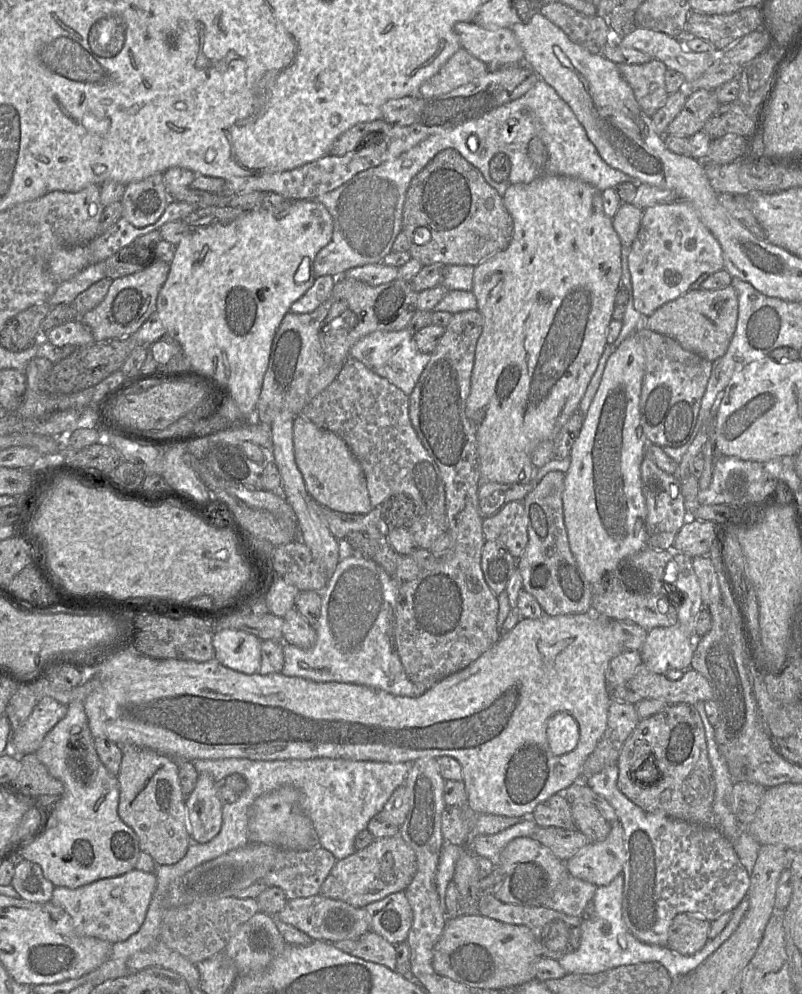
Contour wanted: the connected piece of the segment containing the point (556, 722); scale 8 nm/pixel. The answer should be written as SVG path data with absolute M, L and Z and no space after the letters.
M558 713L548 722L547 738L551 751L556 756L571 752L579 741L579 726L573 716Z

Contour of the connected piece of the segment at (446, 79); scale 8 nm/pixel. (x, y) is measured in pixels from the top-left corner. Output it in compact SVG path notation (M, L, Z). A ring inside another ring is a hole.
M464 48L456 51L437 73L417 89L420 98L432 98L452 91L487 73L490 67Z

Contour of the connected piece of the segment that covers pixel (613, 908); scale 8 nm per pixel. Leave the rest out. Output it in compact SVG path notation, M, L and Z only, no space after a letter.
M621 872L608 885L597 886L593 902L595 918L581 921L581 941L579 947L559 959L559 964L567 973L598 973L622 965L641 962L658 962L666 968L671 977L680 978L700 965L715 952L736 930L747 909L747 896L732 911L732 917L725 928L713 939L709 939L702 949L692 955L682 955L668 946L648 944L638 940L627 928L622 916L622 896L624 876Z

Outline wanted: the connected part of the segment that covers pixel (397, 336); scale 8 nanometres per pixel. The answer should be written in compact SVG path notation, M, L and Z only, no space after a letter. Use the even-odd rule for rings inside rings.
M404 328L399 331L377 330L362 337L351 347L349 356L410 395L431 355L421 352L417 348L414 335Z

